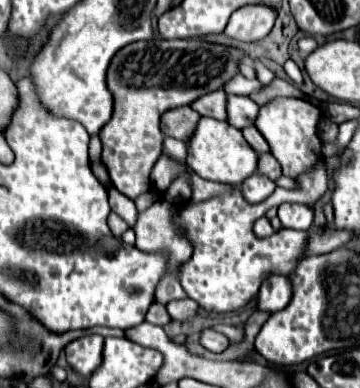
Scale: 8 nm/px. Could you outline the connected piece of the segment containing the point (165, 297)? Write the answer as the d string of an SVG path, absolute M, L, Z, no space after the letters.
M165 276L165 278L159 282L159 286L157 286L155 298L157 298L159 304L165 306L165 304L169 304L171 300L183 300L183 298L187 298L187 294L185 294L185 290L181 288L181 284L177 282L177 278Z

